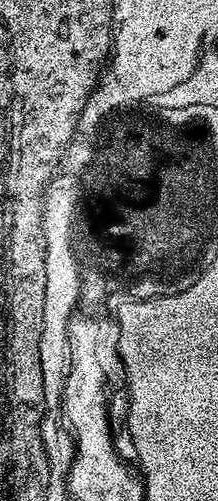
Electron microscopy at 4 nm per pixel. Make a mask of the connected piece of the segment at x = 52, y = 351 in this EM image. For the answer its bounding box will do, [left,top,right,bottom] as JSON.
[41,146,93,394]

